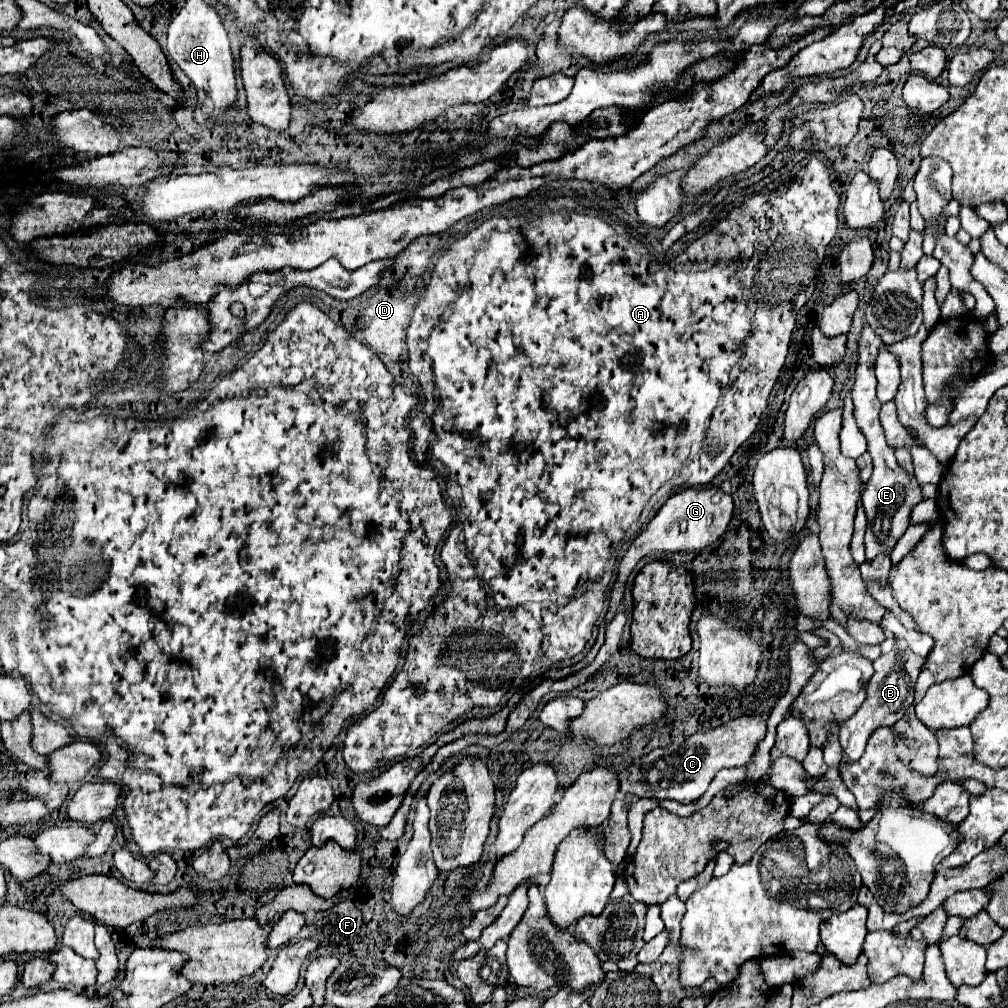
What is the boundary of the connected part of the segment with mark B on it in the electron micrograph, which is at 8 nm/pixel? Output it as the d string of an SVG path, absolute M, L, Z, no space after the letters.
M897 638L895 646L889 654L883 654L873 662L875 674L871 676L869 686L867 686L867 700L863 702L863 706L847 722L841 724L839 744L845 752L847 762L857 762L861 758L861 754L865 752L865 744L867 744L869 736L879 726L893 726L897 720L901 720L905 716L907 708L913 704L915 682L917 682L923 666L925 666L925 658L913 654L909 650L907 642L901 640L901 638Z

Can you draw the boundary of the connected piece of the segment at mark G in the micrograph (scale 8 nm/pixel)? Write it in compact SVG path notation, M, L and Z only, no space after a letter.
M687 488L675 496L671 496L663 508L657 512L657 516L649 522L647 530L641 532L635 542L629 546L625 556L619 562L619 574L611 590L611 600L609 600L609 610L605 616L605 622L613 620L615 610L623 598L623 586L635 568L635 564L645 558L647 554L655 552L699 552L713 544L725 530L733 514L733 500L731 494L723 492L721 488Z

